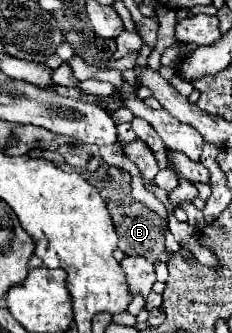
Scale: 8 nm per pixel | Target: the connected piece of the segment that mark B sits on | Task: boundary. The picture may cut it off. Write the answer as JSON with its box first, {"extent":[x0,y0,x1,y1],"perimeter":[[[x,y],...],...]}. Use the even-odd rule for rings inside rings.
{"extent":[89,164,167,262],"perimeter":[[[103,164],[97,172],[89,174],[89,182],[99,190],[101,198],[107,204],[107,210],[113,218],[113,224],[115,224],[115,230],[117,230],[117,236],[119,236],[119,248],[127,256],[139,254],[139,256],[145,256],[151,262],[157,262],[157,260],[165,262],[167,252],[165,252],[165,244],[163,244],[163,228],[167,226],[167,220],[159,218],[145,204],[131,198],[131,176],[129,176],[129,172]]]}

